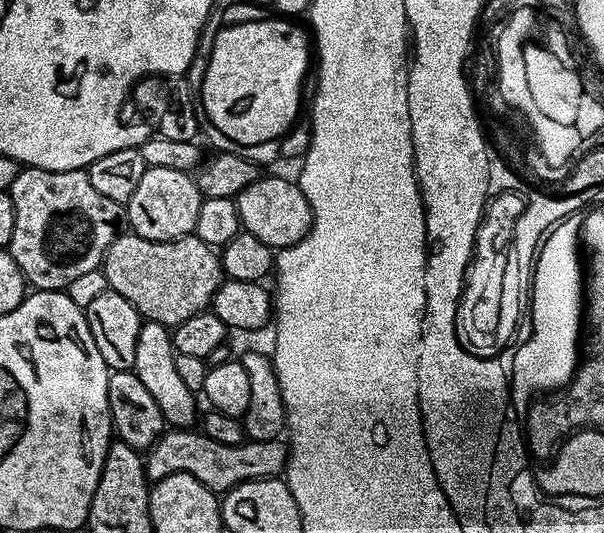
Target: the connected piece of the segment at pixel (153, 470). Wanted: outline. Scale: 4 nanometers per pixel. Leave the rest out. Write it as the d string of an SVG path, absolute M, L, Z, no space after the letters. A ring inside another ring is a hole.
M169 427L147 449L144 456L144 473L149 481L155 482L166 478L170 474L185 472L211 492L223 494L231 488L238 487L247 480L266 480L276 478L285 471L289 449L280 445L279 439L275 440L249 440L236 445L224 445L214 438L210 438L203 430L192 428Z

